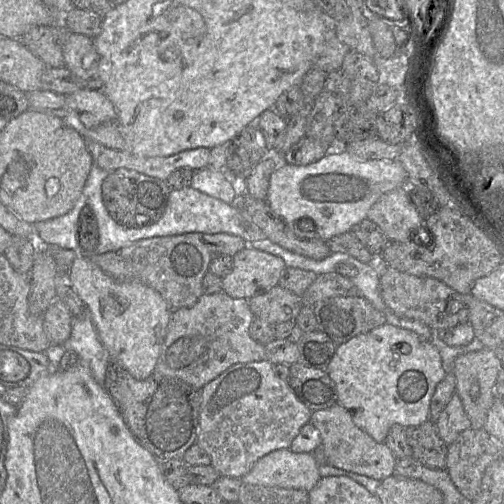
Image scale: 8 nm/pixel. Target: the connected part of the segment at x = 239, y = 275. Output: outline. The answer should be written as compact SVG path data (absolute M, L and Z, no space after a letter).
M250 246L232 258L232 271L222 278L222 291L232 298L251 299L273 288L287 267L282 258Z

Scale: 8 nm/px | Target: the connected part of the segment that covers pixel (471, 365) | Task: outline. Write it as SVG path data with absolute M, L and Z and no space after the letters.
M483 348L456 358L452 370L456 378L455 390L470 419L471 428L482 429L484 427L488 411L495 400L495 384L501 369L503 369L502 363L494 349Z

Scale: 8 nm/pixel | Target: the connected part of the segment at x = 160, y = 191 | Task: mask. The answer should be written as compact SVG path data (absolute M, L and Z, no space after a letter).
M127 168L110 172L101 186L103 203L109 215L118 224L128 228L141 228L156 223L169 204L171 190L167 181Z

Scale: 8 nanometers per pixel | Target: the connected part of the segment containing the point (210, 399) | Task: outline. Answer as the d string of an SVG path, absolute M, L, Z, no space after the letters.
M268 360L234 364L201 389L202 400L199 414L199 430L196 443L210 456L210 465L219 473L220 476L232 478L244 477L252 469L254 464L263 456L274 450L290 448L292 441L299 434L300 429L305 424L310 422L312 412L298 399L288 382L281 380L275 375L273 367L274 364Z

